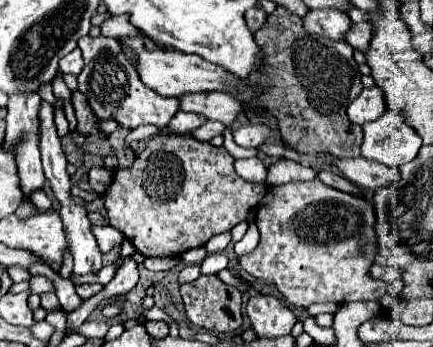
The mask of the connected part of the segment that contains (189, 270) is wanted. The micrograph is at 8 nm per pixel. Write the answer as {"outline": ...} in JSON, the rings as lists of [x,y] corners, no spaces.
{"outline":[[[186,265],[180,273],[178,273],[178,283],[188,283],[188,281],[194,281],[196,275],[200,275],[200,265]]]}

